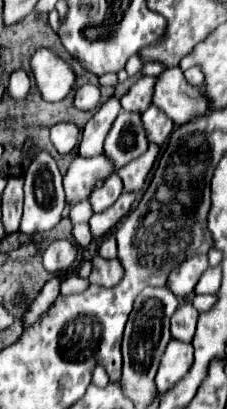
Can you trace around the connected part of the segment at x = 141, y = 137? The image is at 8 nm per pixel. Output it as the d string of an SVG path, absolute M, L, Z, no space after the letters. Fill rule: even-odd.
M123 110L113 124L109 138L105 138L105 156L109 156L109 160L115 164L115 170L119 170L127 162L141 156L147 146L149 142L141 114Z

